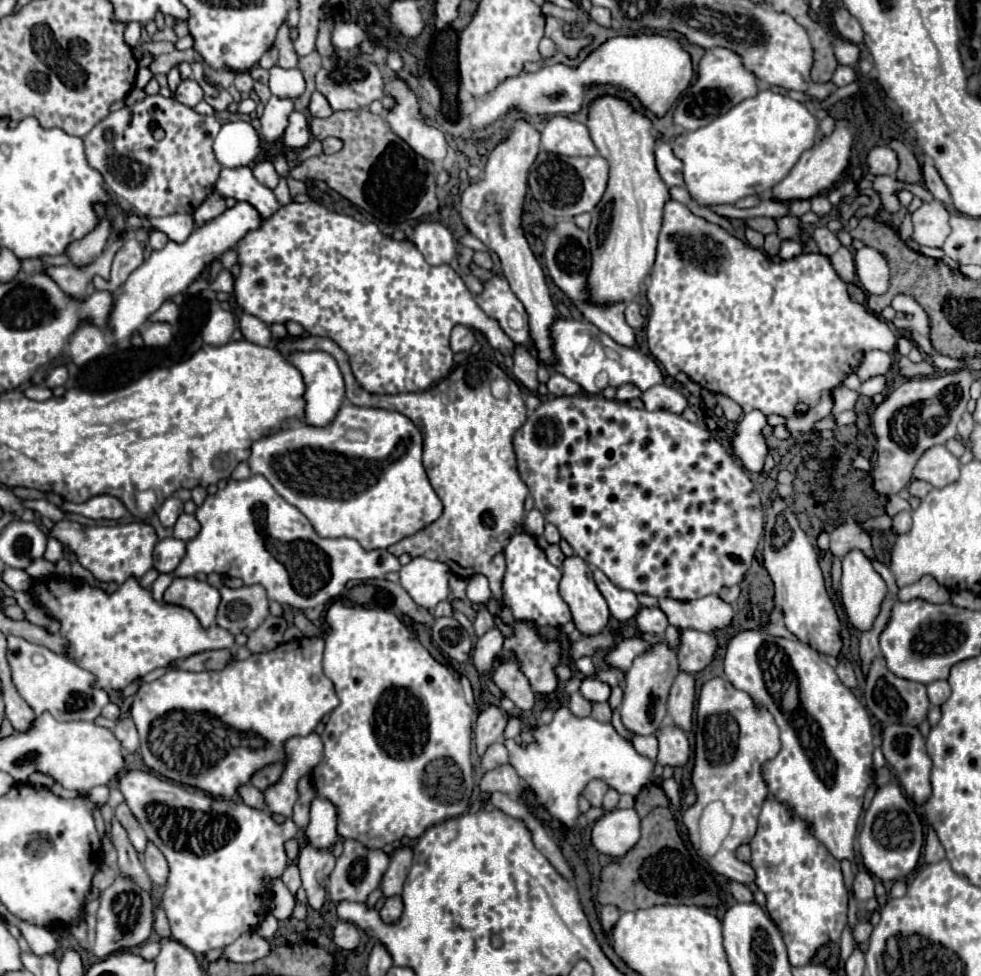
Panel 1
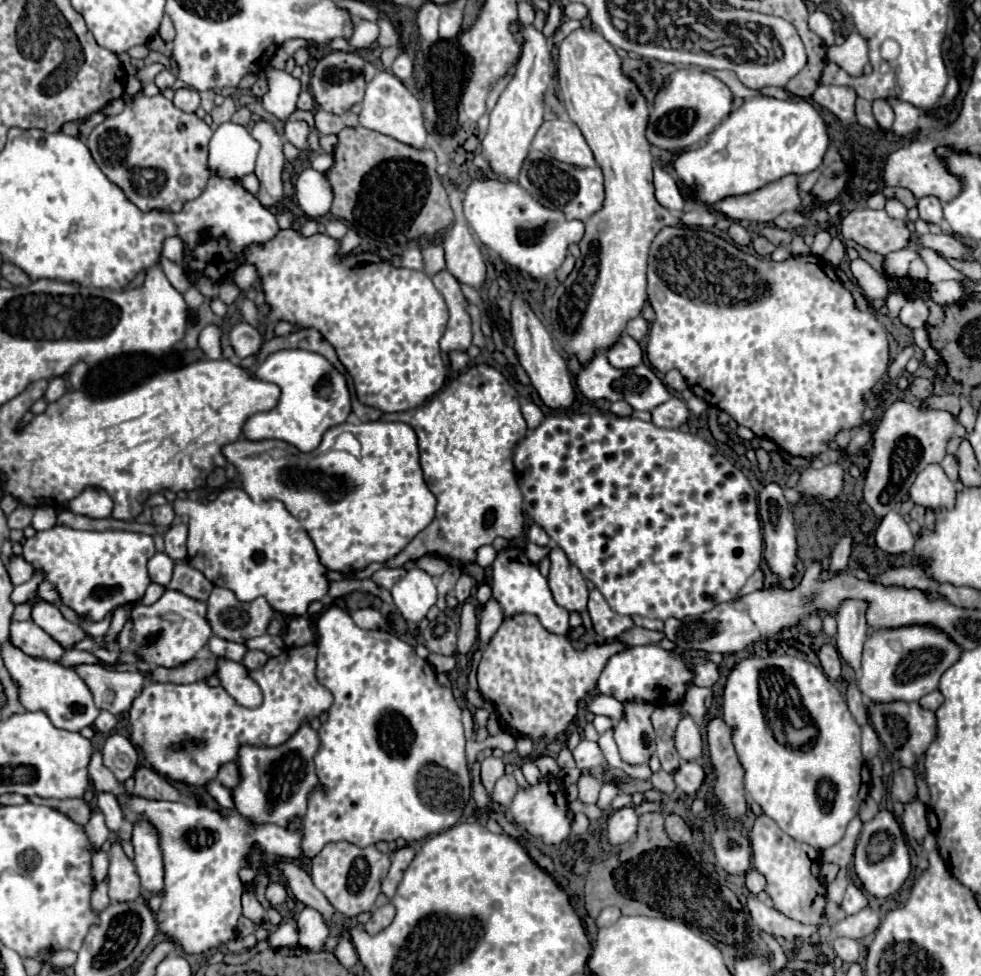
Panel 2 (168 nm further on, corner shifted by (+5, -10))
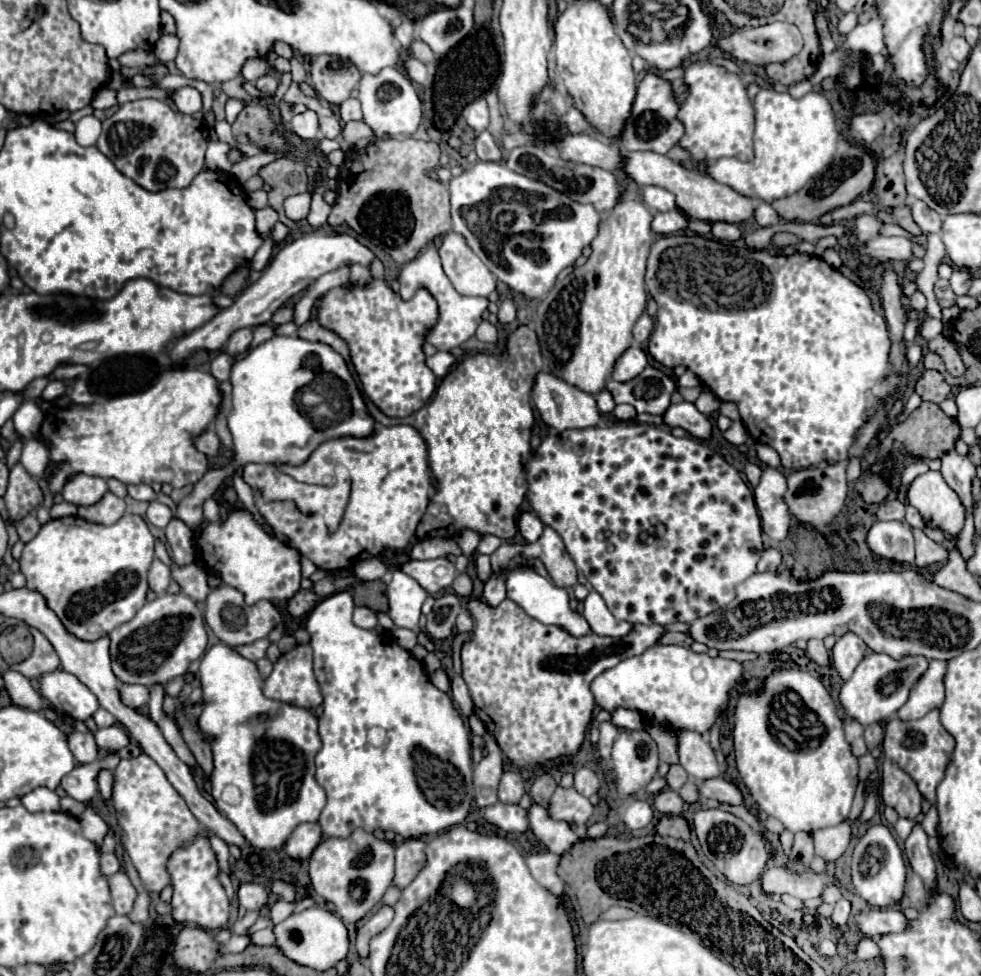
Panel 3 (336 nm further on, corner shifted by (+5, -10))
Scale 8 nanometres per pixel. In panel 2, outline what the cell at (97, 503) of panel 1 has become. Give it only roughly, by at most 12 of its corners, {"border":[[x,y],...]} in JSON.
{"border":[[88,487],[66,507],[78,515],[104,519],[112,499],[104,489]]}

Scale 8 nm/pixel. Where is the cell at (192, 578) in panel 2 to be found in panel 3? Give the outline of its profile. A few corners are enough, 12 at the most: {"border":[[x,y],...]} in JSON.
{"border":[[156,543],[156,557],[172,571],[182,593],[204,601],[210,593],[204,567],[176,565],[166,547]]}

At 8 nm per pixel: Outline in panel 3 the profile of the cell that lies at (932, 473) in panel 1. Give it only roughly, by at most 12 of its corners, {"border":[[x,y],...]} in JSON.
{"border":[[940,471],[918,475],[908,503],[952,535],[964,507]]}

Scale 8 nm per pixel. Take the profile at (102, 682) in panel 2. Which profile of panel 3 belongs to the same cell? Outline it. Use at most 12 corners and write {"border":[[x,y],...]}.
{"border":[[120,683],[126,707],[140,709],[148,703],[148,687]]}

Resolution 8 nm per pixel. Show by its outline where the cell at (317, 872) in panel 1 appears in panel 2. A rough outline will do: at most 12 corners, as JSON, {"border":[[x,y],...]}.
{"border":[[316,909],[298,919],[300,947],[322,951],[330,929]]}

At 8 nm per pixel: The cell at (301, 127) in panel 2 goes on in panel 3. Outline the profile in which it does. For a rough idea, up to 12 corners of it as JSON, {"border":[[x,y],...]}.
{"border":[[314,111],[292,117],[292,131],[306,141],[318,133],[318,117]]}

